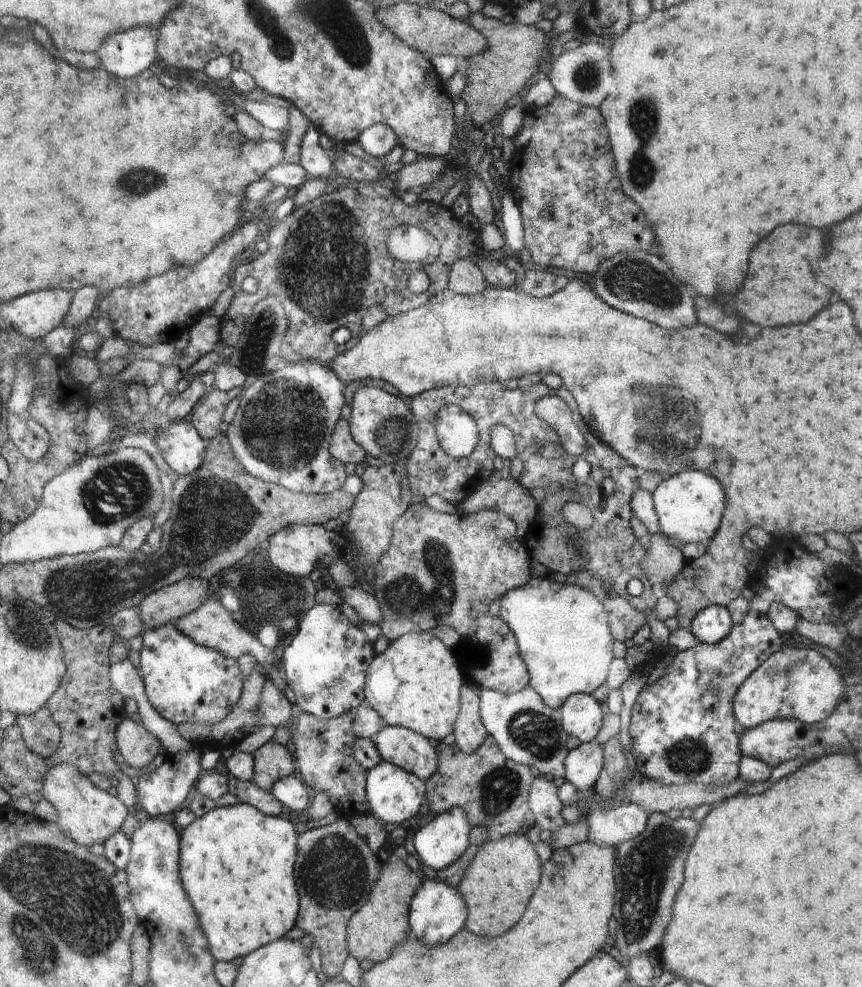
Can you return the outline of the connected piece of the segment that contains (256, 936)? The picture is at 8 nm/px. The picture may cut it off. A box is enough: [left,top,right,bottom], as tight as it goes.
[182,802,298,961]

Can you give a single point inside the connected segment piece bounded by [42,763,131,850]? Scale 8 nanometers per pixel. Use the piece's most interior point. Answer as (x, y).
(89, 814)

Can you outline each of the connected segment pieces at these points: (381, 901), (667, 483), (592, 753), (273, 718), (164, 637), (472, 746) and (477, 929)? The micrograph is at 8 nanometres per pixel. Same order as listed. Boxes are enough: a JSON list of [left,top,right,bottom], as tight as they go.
[[348,856,422,963],[654,470,727,543],[564,740,602,792],[255,678,293,730],[141,622,246,725],[454,685,486,754],[458,833,540,937]]

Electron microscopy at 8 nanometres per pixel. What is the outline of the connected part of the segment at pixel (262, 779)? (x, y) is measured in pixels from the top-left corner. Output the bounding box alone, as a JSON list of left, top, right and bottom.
[252,741,295,791]

